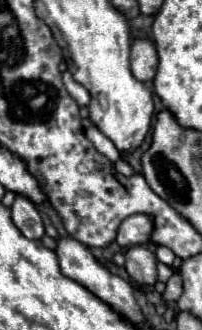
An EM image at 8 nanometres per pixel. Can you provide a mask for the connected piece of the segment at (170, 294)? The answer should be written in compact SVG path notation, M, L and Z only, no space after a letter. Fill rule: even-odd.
M173 274L171 276L171 280L167 282L167 290L163 292L163 298L165 298L165 302L169 302L169 300L177 300L181 296L181 280L179 280L179 274Z

